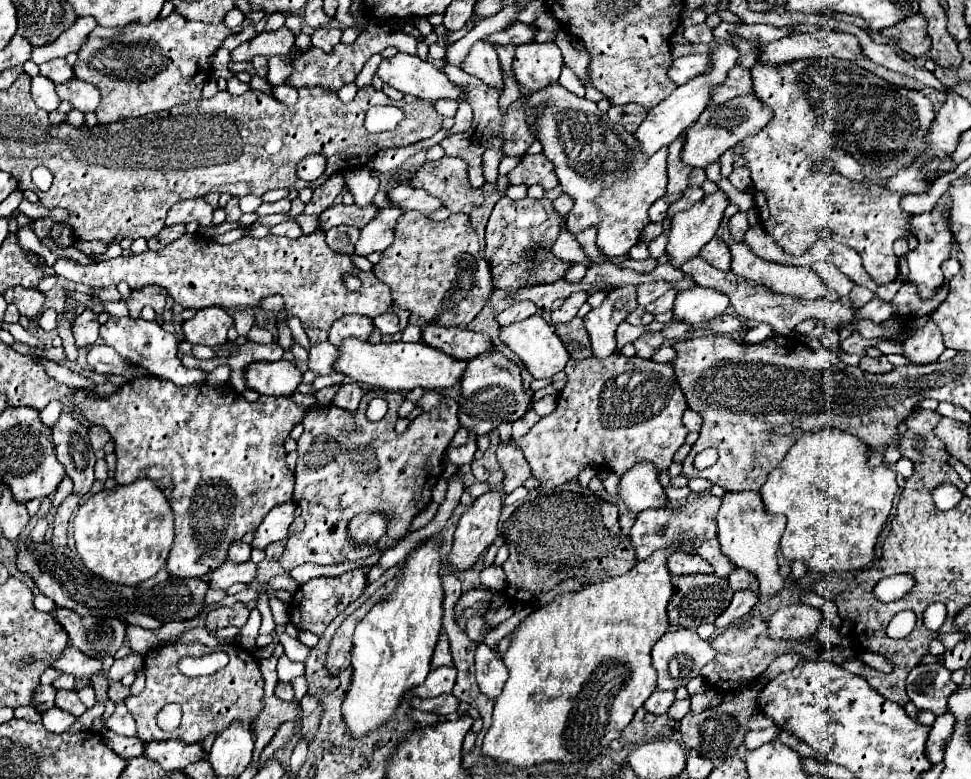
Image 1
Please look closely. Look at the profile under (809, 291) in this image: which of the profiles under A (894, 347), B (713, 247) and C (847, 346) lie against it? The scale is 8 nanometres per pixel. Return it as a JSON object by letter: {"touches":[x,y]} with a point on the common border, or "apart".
{"A":"apart","B":{"touches":[730,257]},"C":"apart"}

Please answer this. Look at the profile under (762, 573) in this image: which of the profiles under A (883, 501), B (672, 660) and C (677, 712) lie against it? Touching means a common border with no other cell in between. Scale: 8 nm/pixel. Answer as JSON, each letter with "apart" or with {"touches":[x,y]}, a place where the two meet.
{"A":{"touches":[774,514]},"B":"apart","C":"apart"}

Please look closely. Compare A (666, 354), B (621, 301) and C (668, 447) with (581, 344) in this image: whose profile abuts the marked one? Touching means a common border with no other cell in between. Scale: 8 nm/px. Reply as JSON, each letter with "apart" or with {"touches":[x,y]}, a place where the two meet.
{"A":"apart","B":{"touches":[588,336]},"C":{"touches":[581,359]}}

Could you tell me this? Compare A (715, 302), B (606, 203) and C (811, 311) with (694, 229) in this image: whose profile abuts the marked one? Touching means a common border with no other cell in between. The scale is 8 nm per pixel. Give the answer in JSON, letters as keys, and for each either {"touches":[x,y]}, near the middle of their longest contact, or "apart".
{"A":"apart","B":"apart","C":{"touches":[689,260]}}

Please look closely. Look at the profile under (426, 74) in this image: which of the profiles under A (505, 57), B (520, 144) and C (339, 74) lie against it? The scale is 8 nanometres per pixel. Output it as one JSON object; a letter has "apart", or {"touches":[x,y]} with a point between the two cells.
{"A":"apart","B":{"touches":[460,88]},"C":{"touches":[408,53]}}

